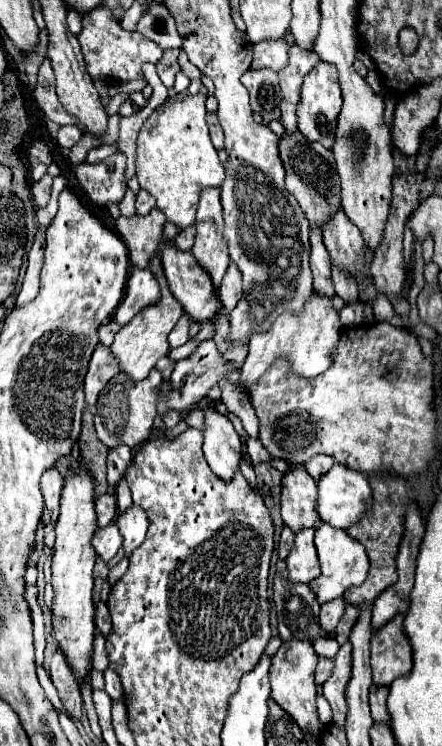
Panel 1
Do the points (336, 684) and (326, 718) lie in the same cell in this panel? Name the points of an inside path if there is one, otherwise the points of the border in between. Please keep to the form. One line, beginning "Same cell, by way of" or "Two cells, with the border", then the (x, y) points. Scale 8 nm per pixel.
Two cells, with the border (323, 695), (326, 698), (326, 701), (330, 703), (330, 707), (332, 707), (332, 723)

